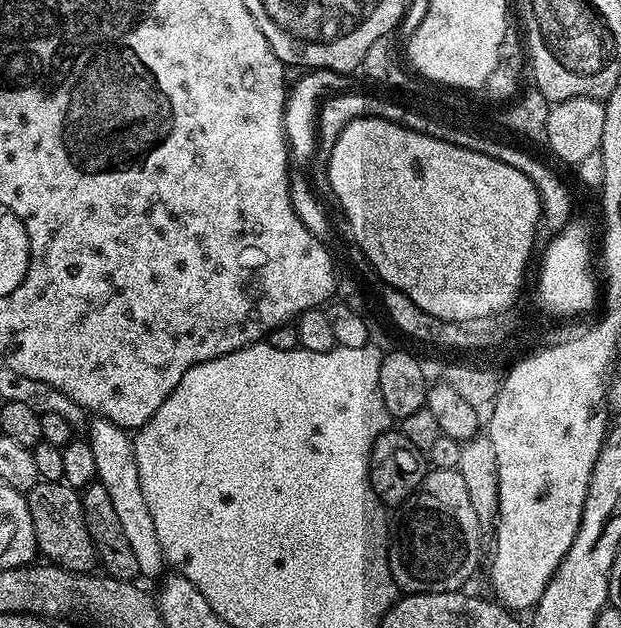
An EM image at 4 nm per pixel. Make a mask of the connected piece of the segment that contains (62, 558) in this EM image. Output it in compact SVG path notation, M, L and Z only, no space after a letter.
M38 482L27 494L31 522L35 526L37 546L42 557L68 572L89 574L98 567L97 548L93 545L91 534L83 514L81 492L67 483Z

